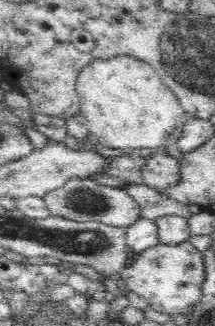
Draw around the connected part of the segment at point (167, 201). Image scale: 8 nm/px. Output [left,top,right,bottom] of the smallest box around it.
[118,183,191,220]

